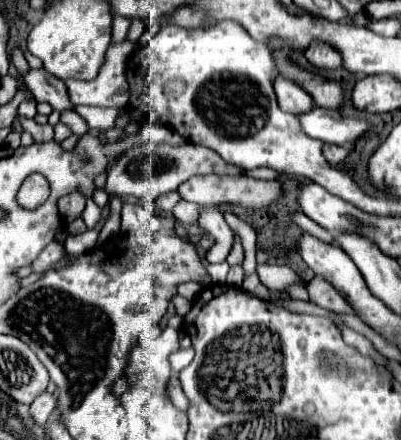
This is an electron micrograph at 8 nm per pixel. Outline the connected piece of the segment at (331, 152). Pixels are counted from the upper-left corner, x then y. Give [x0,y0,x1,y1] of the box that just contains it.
[323,145,347,165]

